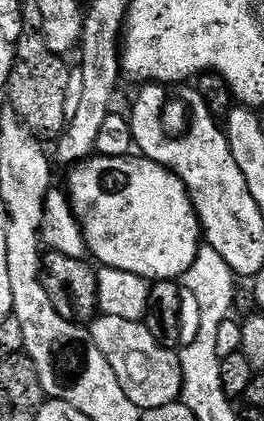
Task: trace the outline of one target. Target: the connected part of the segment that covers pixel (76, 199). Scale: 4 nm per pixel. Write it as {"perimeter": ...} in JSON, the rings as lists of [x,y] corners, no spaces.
{"perimeter":[[[94,154],[80,161],[70,172],[73,172],[69,176],[71,212],[85,233],[88,253],[98,265],[127,270],[127,274],[139,274],[150,282],[176,281],[188,271],[202,248],[203,233],[193,209],[193,199],[175,173],[140,154],[123,157]]]}

